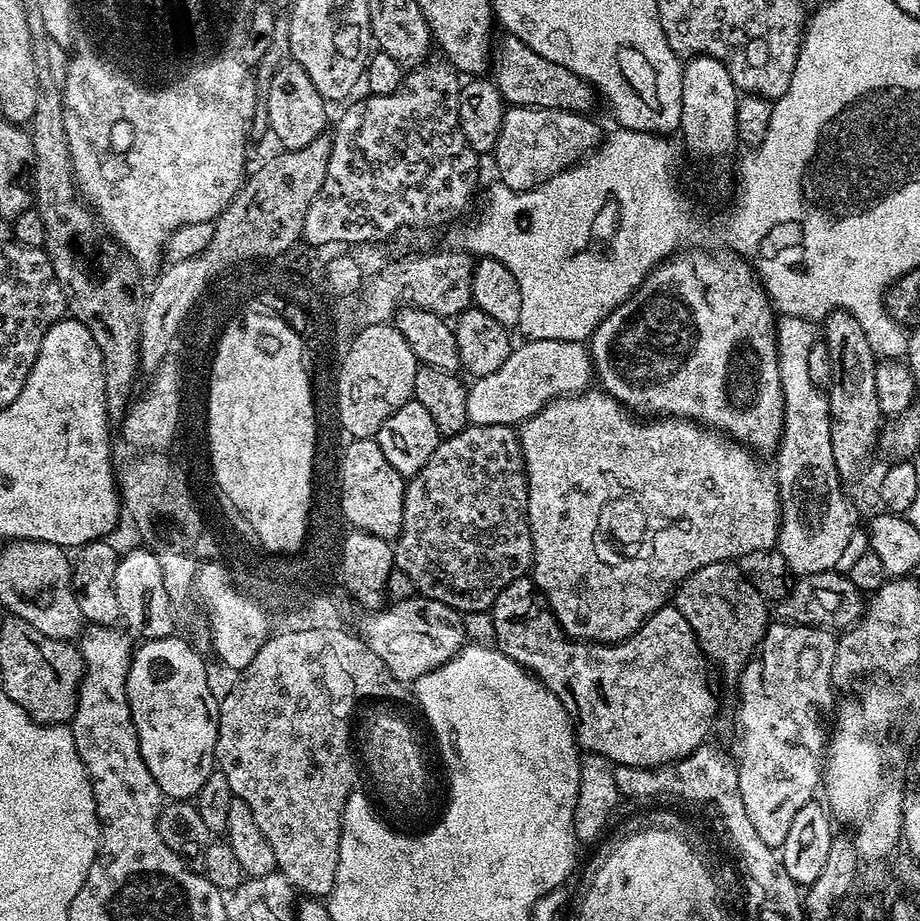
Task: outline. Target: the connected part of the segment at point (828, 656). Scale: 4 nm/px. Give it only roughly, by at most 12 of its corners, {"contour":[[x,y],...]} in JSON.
{"contour":[[772,622],[738,677],[746,814],[779,849],[822,780],[803,740],[833,633]]}

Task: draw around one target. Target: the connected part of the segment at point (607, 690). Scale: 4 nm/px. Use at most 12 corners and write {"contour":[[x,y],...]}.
{"contour":[[523,575],[495,647],[559,698],[581,749],[659,768],[716,696],[676,607],[618,644],[561,630]]}

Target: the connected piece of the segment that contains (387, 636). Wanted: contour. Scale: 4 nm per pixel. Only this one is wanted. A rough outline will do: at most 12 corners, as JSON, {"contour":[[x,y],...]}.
{"contour":[[411,594],[362,639],[414,682],[465,647],[461,613]]}

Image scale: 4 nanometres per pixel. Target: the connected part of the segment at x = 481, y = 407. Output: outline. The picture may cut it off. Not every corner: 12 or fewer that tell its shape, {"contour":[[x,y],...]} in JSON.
{"contour":[[528,340],[471,381],[474,424],[516,426],[593,376],[583,343]]}

